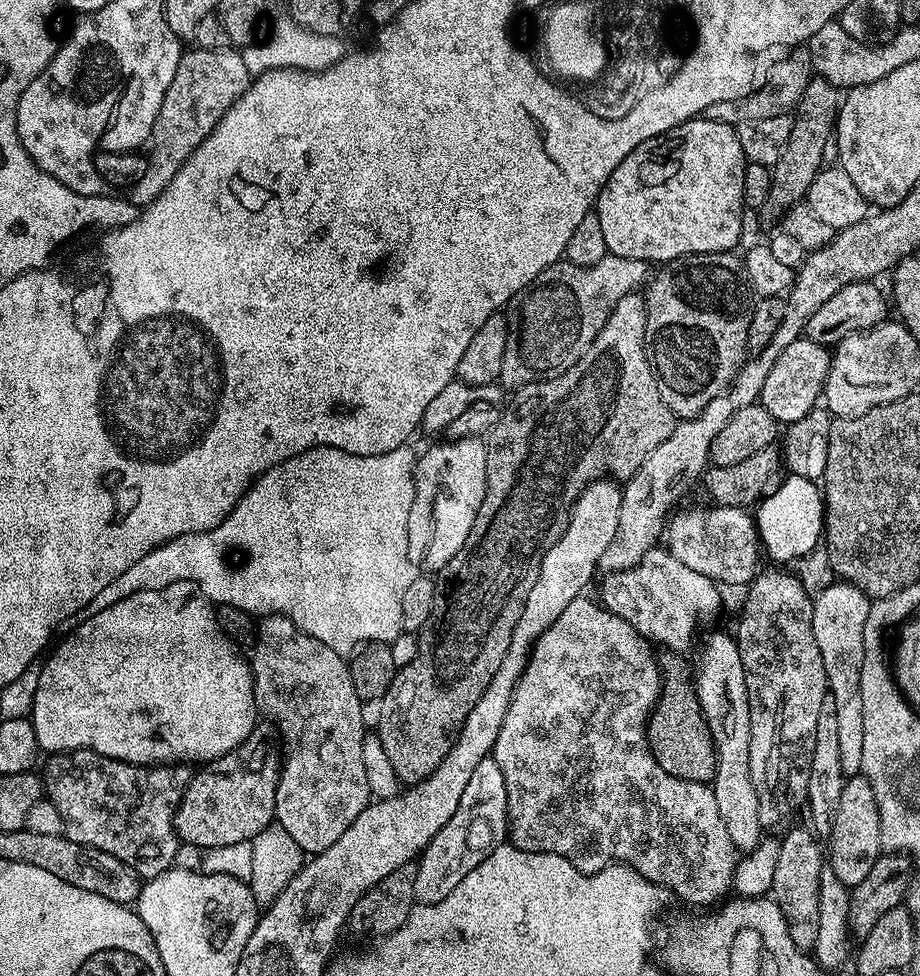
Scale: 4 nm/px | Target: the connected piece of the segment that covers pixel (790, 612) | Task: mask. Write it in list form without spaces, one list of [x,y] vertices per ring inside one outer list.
[[[776,566],[757,571],[756,577],[751,584],[747,585],[748,597],[744,600],[744,613],[740,616],[740,629],[734,632],[738,650],[741,652],[742,666],[745,667],[746,690],[749,696],[750,710],[750,744],[749,762],[750,776],[754,782],[755,793],[758,796],[758,818],[761,819],[761,826],[764,830],[776,828],[783,820],[788,820],[799,808],[805,807],[808,798],[808,779],[810,778],[810,761],[814,758],[814,734],[818,730],[818,714],[822,710],[822,702],[829,695],[830,689],[826,678],[826,666],[822,662],[822,654],[818,650],[818,642],[814,638],[814,626],[812,625],[813,597],[803,588],[798,576],[791,571],[779,572]]]

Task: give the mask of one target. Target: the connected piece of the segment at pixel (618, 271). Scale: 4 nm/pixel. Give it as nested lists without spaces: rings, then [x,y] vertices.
[[[609,254],[589,268],[561,262],[542,270],[506,306],[508,337],[499,383],[515,390],[570,370],[592,345],[598,330],[606,326],[614,306],[622,302],[627,292],[637,291],[645,283],[648,268],[645,261]]]

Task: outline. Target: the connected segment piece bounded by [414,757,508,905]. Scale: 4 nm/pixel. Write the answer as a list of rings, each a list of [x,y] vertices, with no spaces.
[[[488,757],[478,762],[453,817],[421,852],[414,880],[415,901],[419,905],[434,905],[446,898],[466,878],[466,874],[484,861],[507,836],[508,803],[505,778],[496,760]]]

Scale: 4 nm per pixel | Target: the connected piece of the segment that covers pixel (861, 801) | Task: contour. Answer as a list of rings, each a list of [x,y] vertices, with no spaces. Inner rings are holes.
[[[861,774],[845,779],[842,798],[838,798],[836,811],[832,813],[832,830],[826,836],[826,864],[851,890],[870,874],[870,866],[882,854],[882,822],[878,814],[878,802],[874,790],[870,790],[867,776]]]

